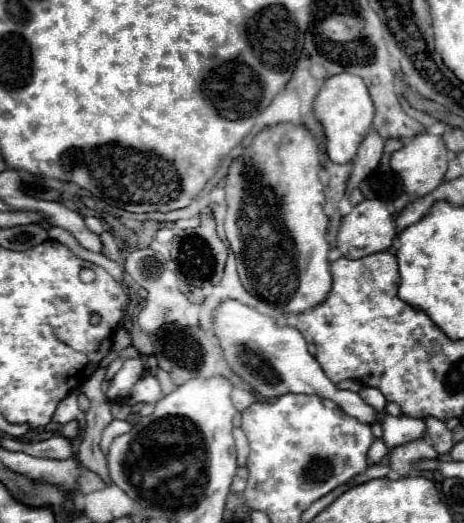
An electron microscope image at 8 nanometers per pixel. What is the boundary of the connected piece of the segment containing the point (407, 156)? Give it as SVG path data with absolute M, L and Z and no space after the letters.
M424 131L424 133L414 135L410 143L406 143L402 149L392 153L390 167L392 167L392 171L396 171L400 175L408 197L416 199L420 195L426 195L428 191L434 191L444 181L444 173L448 167L448 149L444 147L442 137Z

